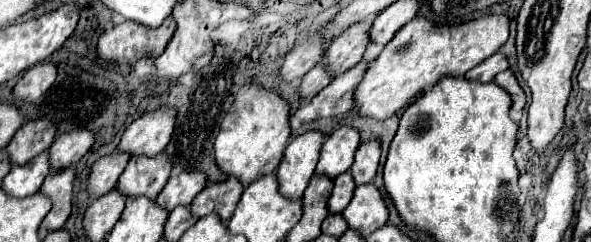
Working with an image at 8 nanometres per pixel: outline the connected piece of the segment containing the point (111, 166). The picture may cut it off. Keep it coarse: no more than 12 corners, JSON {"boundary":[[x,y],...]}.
{"boundary":[[131,152],[99,158],[89,176],[93,198],[117,184]]}

